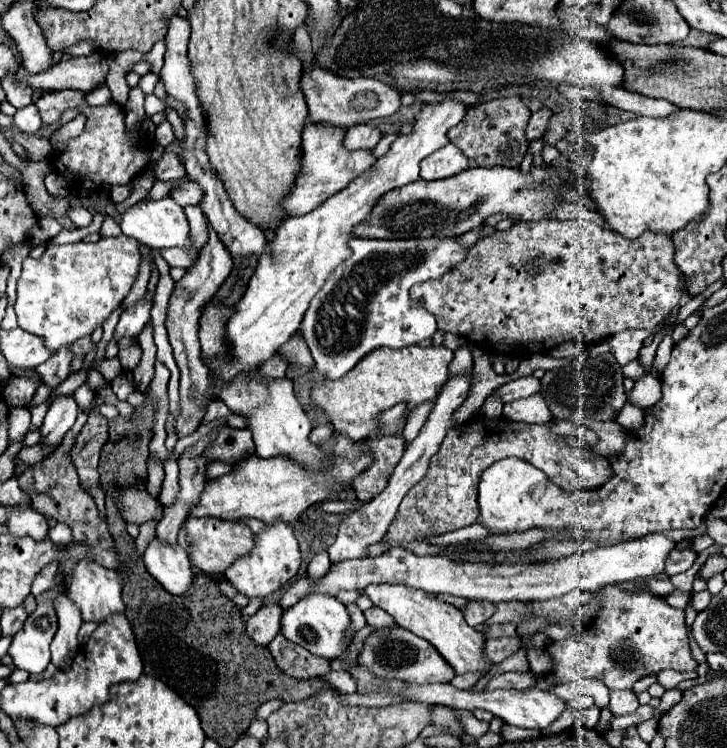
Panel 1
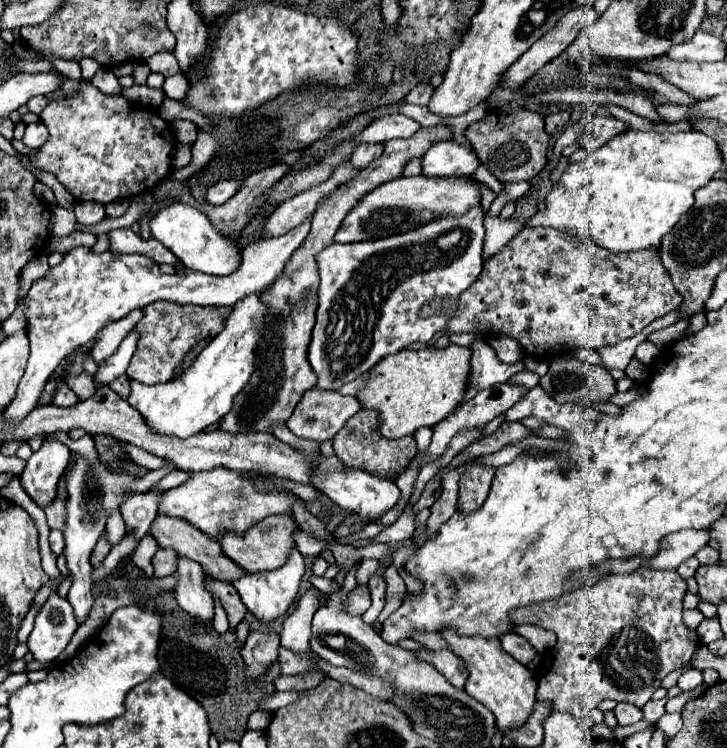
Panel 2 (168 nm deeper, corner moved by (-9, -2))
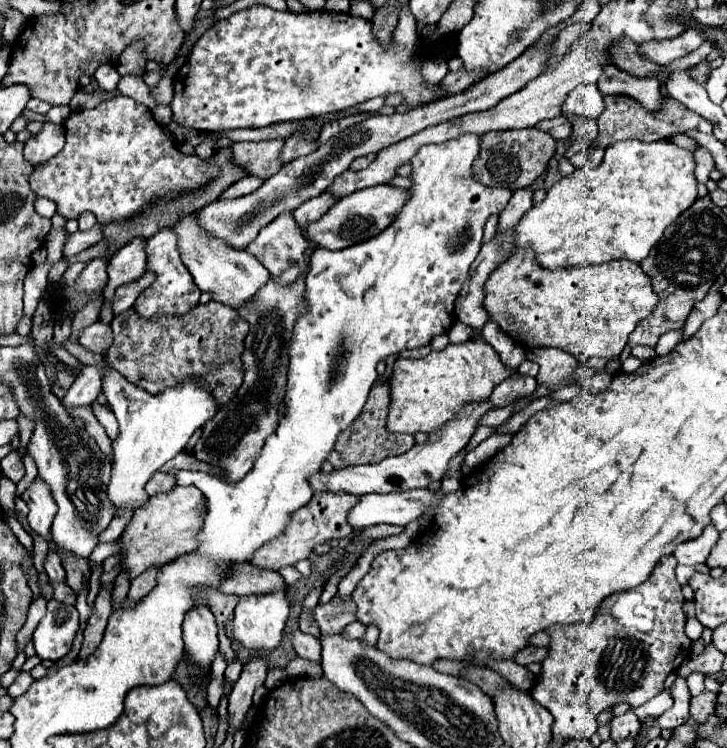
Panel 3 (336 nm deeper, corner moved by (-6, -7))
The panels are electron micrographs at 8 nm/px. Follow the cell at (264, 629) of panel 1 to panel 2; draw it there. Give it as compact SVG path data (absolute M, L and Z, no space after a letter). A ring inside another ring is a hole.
M251 631L241 655L247 663L247 675L257 679L265 673L267 665L271 665L277 659L279 651L279 635L275 631Z

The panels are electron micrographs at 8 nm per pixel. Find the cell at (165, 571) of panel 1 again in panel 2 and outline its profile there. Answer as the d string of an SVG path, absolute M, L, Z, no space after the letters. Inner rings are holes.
M177 557L177 569L173 573L177 583L173 587L173 595L183 611L193 615L201 623L213 621L213 599L211 593L203 587L203 569L199 563L191 563L191 559Z

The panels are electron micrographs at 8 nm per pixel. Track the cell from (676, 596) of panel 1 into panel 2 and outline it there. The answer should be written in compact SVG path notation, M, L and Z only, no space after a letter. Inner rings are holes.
M683 609L683 621L687 627L697 627L703 621L703 613L699 609Z

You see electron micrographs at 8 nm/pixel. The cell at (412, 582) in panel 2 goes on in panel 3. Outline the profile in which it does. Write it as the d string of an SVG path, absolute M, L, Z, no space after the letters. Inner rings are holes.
M302 612L298 624L300 624L300 630L302 630L302 632L308 632L308 634L312 634L312 636L320 636L320 630L318 630L316 620L312 618L312 612Z

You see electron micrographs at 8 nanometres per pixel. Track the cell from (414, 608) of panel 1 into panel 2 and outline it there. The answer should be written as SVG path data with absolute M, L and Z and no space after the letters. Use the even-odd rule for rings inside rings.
M449 627L439 631L439 635L447 641L449 649L459 659L463 659L463 663L469 671L465 691L471 697L475 697L479 703L483 703L497 717L497 727L501 731L505 731L507 727L523 725L527 721L527 717L531 715L533 705L535 705L535 689L537 689L535 675L525 665L521 665L511 655L507 655L501 649L499 639L467 637L467 635L459 635L457 631L453 631Z

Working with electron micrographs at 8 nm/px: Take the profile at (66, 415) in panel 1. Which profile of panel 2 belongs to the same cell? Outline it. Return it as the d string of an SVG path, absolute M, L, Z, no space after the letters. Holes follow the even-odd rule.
M45 439L41 449L29 457L25 471L21 473L21 485L37 505L45 507L53 501L67 463L69 447L53 439Z

